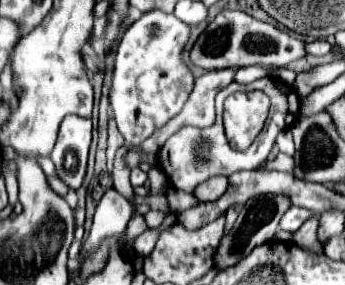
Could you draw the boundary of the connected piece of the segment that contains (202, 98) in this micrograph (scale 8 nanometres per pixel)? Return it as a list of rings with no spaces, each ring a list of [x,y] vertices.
[[[219,69],[209,71],[195,79],[195,87],[179,115],[175,115],[165,127],[161,127],[153,137],[149,137],[141,149],[157,153],[163,143],[179,131],[183,125],[195,125],[195,127],[209,127],[215,121],[215,95],[227,87],[227,83],[233,81],[235,69]]]

